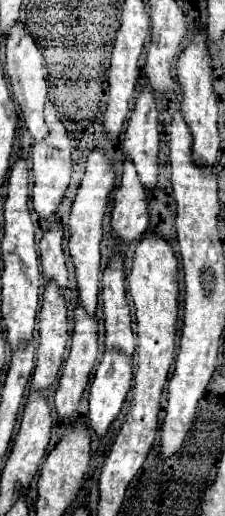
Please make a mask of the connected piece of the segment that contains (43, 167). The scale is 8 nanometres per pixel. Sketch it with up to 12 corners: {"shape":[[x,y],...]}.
{"shape":[[46,103],[48,137],[32,147],[32,203],[52,219],[70,183],[70,137]]}

